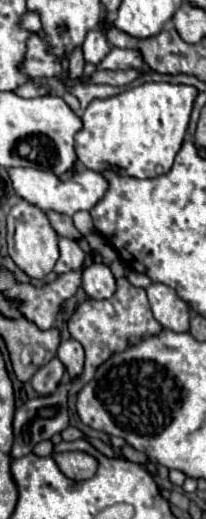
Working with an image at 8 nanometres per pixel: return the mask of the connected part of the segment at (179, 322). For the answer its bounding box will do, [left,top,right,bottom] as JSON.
[146,283,190,333]

